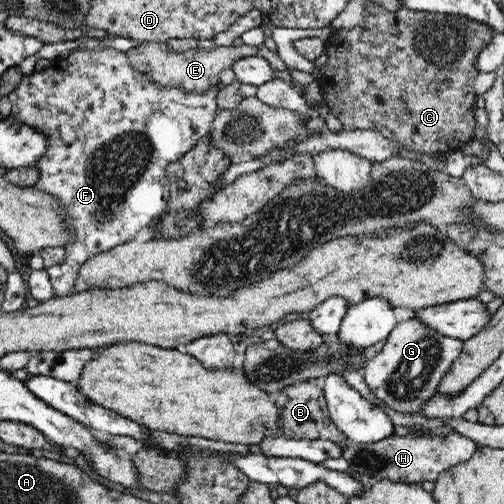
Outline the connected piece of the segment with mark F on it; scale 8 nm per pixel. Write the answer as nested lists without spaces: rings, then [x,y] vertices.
[[[107,48],[100,49],[99,51],[98,49],[74,51],[68,56],[51,59],[48,66],[43,71],[24,75],[22,82],[8,94],[8,98],[12,104],[11,115],[13,118],[22,124],[27,124],[28,126],[33,126],[41,130],[50,137],[48,154],[44,154],[44,157],[41,158],[36,166],[38,171],[40,171],[40,178],[35,184],[35,187],[40,190],[45,190],[52,194],[52,196],[60,199],[60,202],[64,204],[64,209],[68,211],[69,226],[73,226],[73,230],[75,230],[76,233],[76,240],[65,246],[67,255],[63,263],[46,269],[50,282],[53,284],[56,297],[70,295],[73,292],[72,288],[74,288],[80,266],[82,266],[88,258],[94,256],[94,254],[100,254],[104,252],[104,250],[110,250],[110,248],[114,248],[114,246],[118,246],[118,244],[124,244],[125,242],[134,240],[134,236],[136,236],[142,228],[148,227],[153,221],[156,221],[166,212],[170,198],[168,183],[168,170],[170,170],[170,165],[180,161],[182,157],[188,154],[188,152],[200,142],[200,139],[209,135],[212,120],[214,120],[214,116],[216,116],[216,112],[219,110],[215,101],[221,86],[220,83],[202,94],[192,93],[192,91],[186,92],[174,87],[159,87],[158,85],[154,85],[152,81],[148,81],[140,71],[132,69],[124,51]]]

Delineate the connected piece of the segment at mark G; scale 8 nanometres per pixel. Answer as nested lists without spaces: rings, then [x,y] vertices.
[[[412,317],[394,327],[394,330],[388,335],[382,351],[372,359],[366,360],[361,372],[370,392],[378,400],[384,402],[388,408],[402,415],[416,415],[420,413],[421,406],[426,401],[433,399],[433,396],[437,393],[442,377],[448,372],[450,365],[458,358],[463,344],[464,341],[442,336],[436,333],[434,329],[428,329],[418,319]]]

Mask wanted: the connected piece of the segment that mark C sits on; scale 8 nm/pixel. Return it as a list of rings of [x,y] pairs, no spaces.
[[[368,3],[363,21],[352,29],[338,29],[325,43],[328,61],[318,77],[322,102],[331,108],[346,130],[388,128],[400,147],[413,153],[441,159],[444,154],[461,151],[474,137],[476,97],[473,84],[478,69],[476,58],[492,40],[493,30],[458,14],[442,14],[402,8],[386,10]]]

